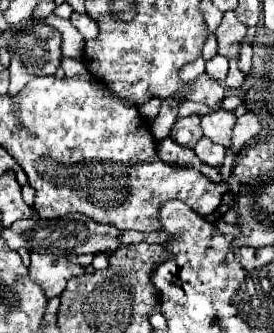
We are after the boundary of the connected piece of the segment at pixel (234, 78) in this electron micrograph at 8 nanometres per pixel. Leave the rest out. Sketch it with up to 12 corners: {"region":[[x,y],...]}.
{"region":[[229,61],[229,75],[225,85],[237,89],[245,75],[239,71],[237,61]]}

